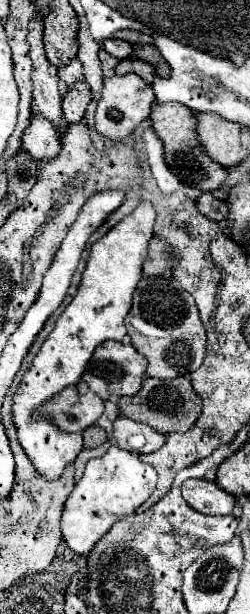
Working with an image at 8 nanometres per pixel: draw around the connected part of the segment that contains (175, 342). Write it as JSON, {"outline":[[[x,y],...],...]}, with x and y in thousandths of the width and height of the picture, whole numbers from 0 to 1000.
{"outline":[[[568,453],[536,476],[528,505],[504,515],[528,564],[592,583],[584,609],[632,619],[776,606],[816,586],[824,537],[800,524],[776,485],[696,453]]]}

